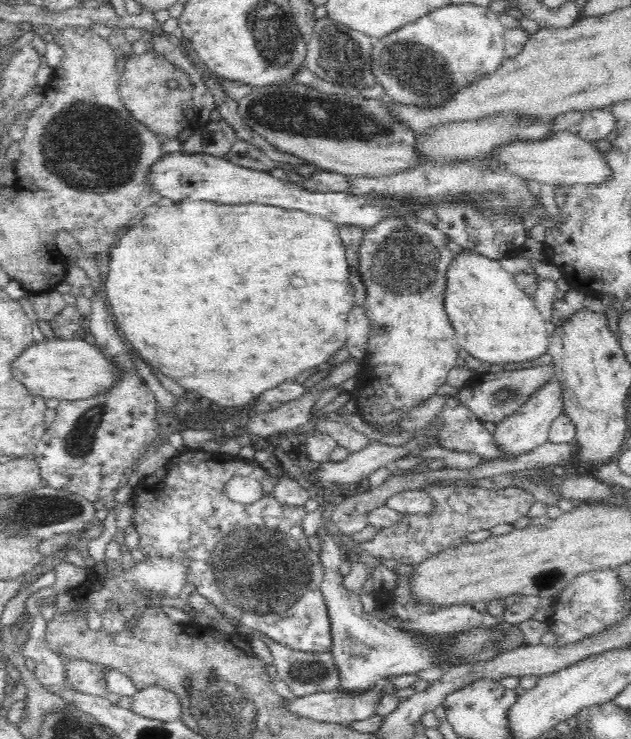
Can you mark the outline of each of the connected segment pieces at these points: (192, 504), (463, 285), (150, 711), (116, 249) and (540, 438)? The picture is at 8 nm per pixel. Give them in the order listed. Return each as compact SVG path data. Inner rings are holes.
M198 448L192 449L175 455L163 468L156 470L154 474L146 476L138 482L133 488L131 499L136 505L134 514L134 526L139 533L139 548L149 557L173 556L173 558L191 558L193 560L193 572L189 577L197 587L197 591L202 597L208 599L219 611L226 612L231 616L242 618L246 627L250 630L260 630L264 632L271 640L278 642L291 650L308 652L312 654L331 654L334 647L333 627L328 611L327 603L323 596L323 583L325 582L325 569L321 564L321 556L315 545L315 542L306 536L304 532L304 518L306 510L302 506L288 506L282 504L274 495L274 488L278 484L278 479L271 477L267 471L260 467L252 466L248 461L240 457L230 457L224 453L208 453ZM233 476L251 476L255 477L262 483L264 496L254 504L240 504L232 502L224 492L224 485Z
M470 252L468 256L456 256L447 277L445 309L452 319L459 345L470 356L481 360L486 367L493 364L506 367L506 364L538 362L549 353L550 334L544 316L533 297L516 284L513 274L504 269L499 260L490 260L475 252Z
M158 685L144 687L132 699L131 710L153 720L170 722L180 719L183 715L184 706L180 695L166 687Z
M184 202L172 204L170 208L160 207L154 214L144 216L126 234L123 234L116 246L113 246L112 268L105 282L106 294L116 317L117 327L124 332L126 340L132 342L135 353L152 362L164 374L176 378L184 388L202 394L222 408L242 406L258 398L262 392L276 388L284 382L296 380L302 372L317 368L338 356L346 346L348 316L354 310L354 286L350 282L352 271L346 254L339 226L334 222L315 214L279 206L252 203L251 205L224 205L213 202Z
M554 382L554 384L550 384L546 390L538 392L538 396L534 396L529 404L522 406L516 414L506 417L496 425L493 433L493 446L495 446L497 452L499 452L498 458L516 458L546 444L554 420L563 412L563 401L559 393L559 385L557 382Z

